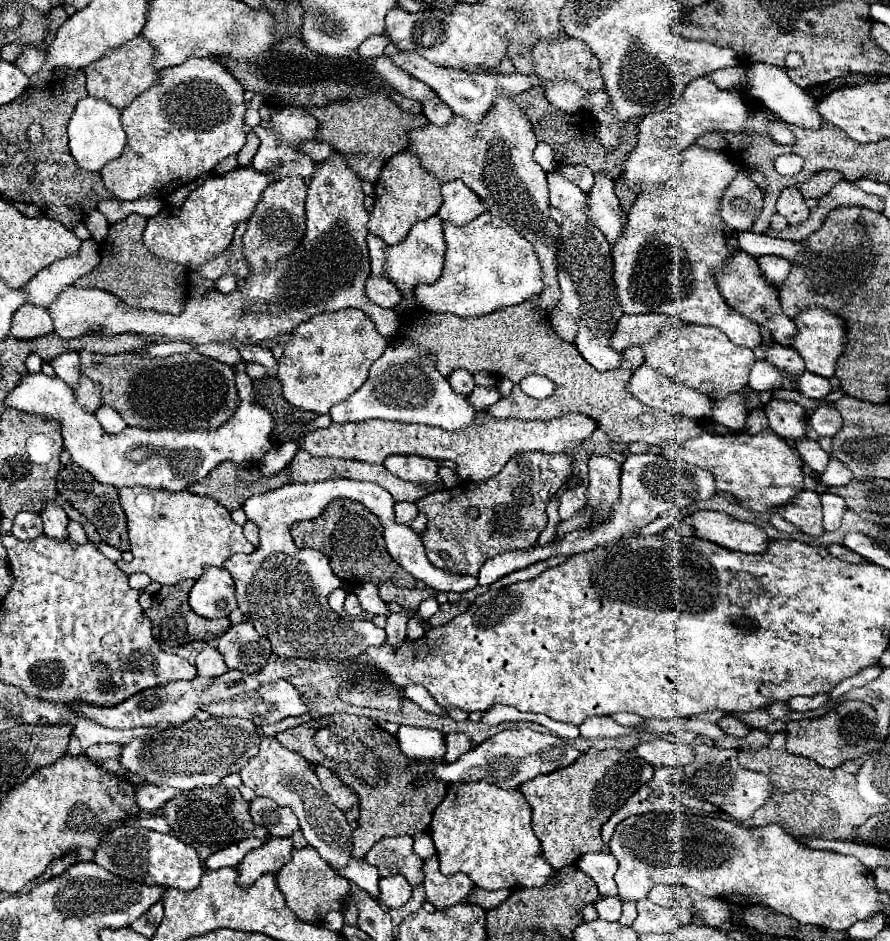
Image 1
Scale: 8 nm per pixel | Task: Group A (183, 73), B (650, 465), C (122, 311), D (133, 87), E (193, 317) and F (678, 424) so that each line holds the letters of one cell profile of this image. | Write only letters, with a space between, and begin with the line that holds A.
A
B
C E
D
F

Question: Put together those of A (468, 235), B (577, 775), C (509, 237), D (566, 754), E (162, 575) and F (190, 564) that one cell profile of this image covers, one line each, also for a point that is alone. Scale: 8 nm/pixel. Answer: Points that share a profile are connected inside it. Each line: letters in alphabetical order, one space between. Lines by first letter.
A C
B
D
E F

